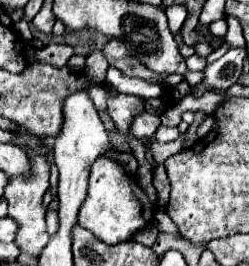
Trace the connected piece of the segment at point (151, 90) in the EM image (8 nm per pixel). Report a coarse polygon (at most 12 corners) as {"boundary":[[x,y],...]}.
{"boundary":[[109,66],[106,82],[143,99],[161,97],[161,87]]}

